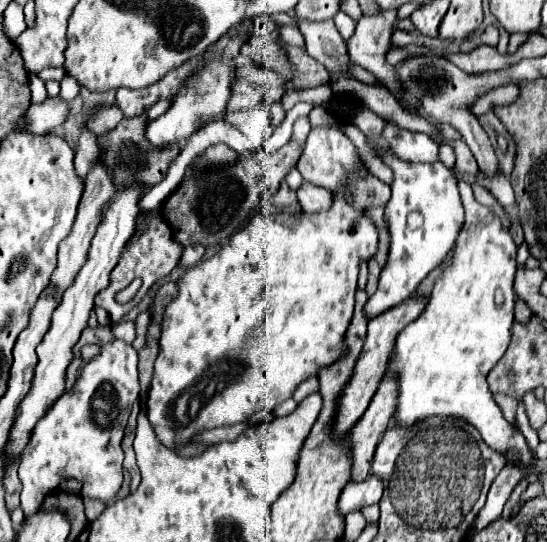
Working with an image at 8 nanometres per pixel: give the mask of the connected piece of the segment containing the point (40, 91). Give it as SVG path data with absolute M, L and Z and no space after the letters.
M30 76L30 94L32 94L32 102L44 102L46 100L46 88L38 76Z

